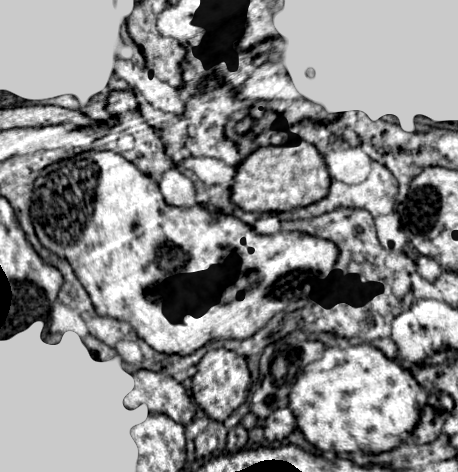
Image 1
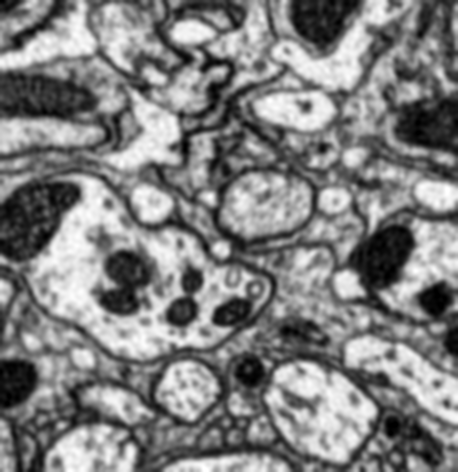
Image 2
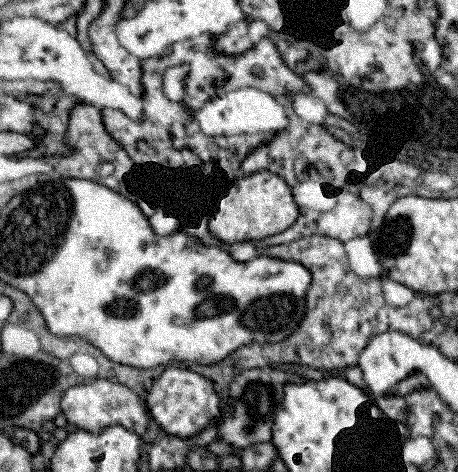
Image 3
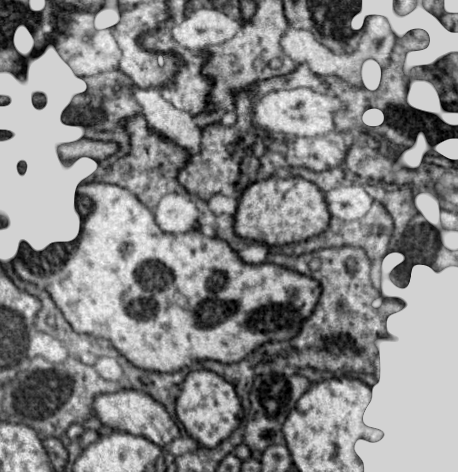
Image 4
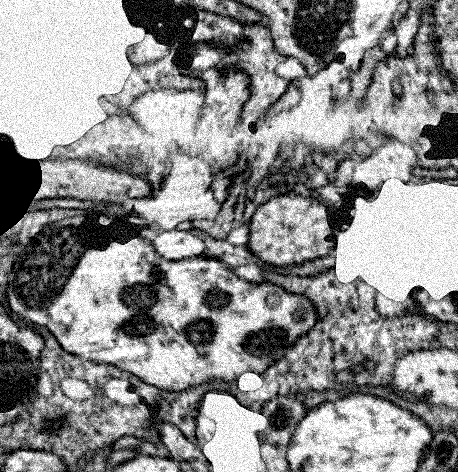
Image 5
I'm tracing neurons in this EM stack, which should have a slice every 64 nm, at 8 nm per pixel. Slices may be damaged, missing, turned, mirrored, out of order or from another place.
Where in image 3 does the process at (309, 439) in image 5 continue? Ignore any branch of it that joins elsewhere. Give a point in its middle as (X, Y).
(327, 430)

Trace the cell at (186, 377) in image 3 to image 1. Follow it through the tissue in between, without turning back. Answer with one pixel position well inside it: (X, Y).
(221, 385)

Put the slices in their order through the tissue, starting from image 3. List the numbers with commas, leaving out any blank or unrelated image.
3, 1, 4, 2, 5

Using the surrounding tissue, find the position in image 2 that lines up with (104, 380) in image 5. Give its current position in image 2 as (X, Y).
(66, 344)

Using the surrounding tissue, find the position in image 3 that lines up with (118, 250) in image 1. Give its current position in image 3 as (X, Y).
(82, 275)

